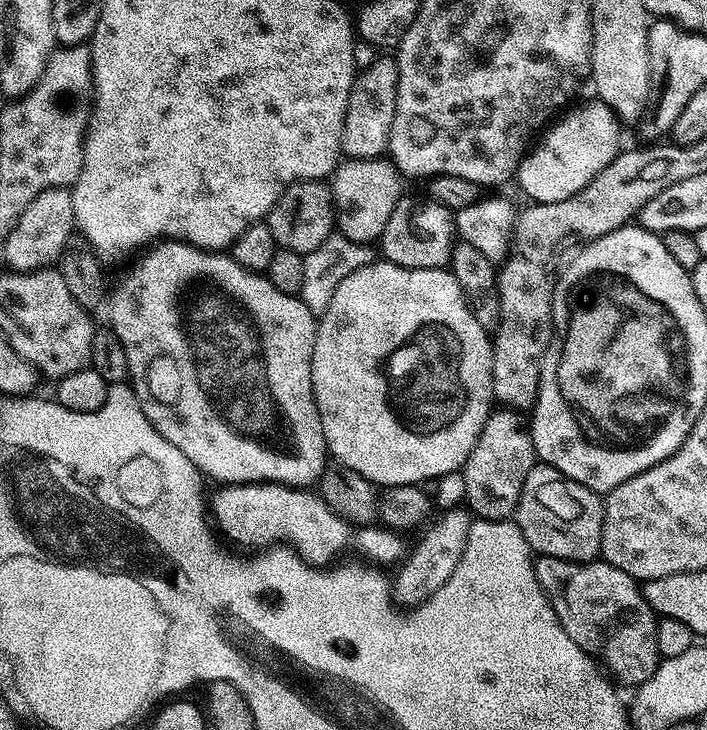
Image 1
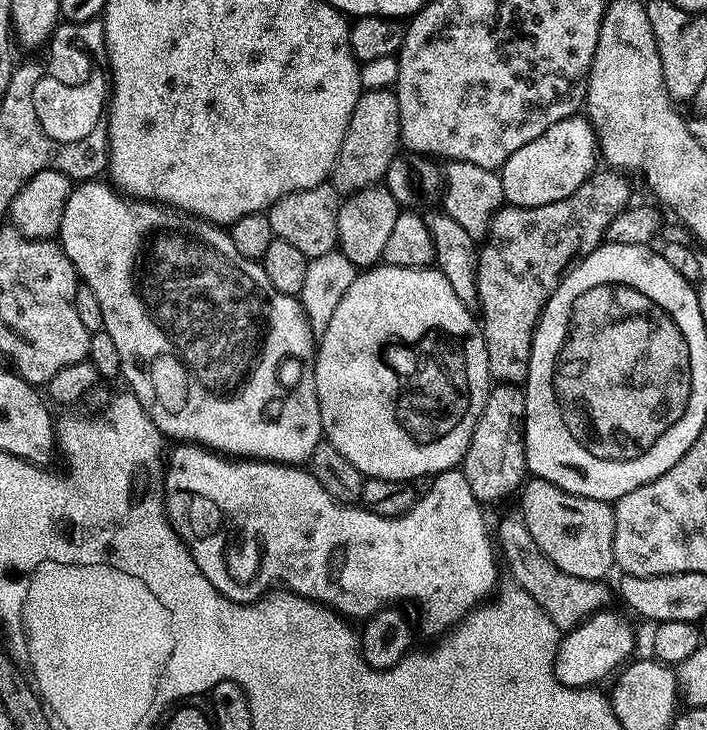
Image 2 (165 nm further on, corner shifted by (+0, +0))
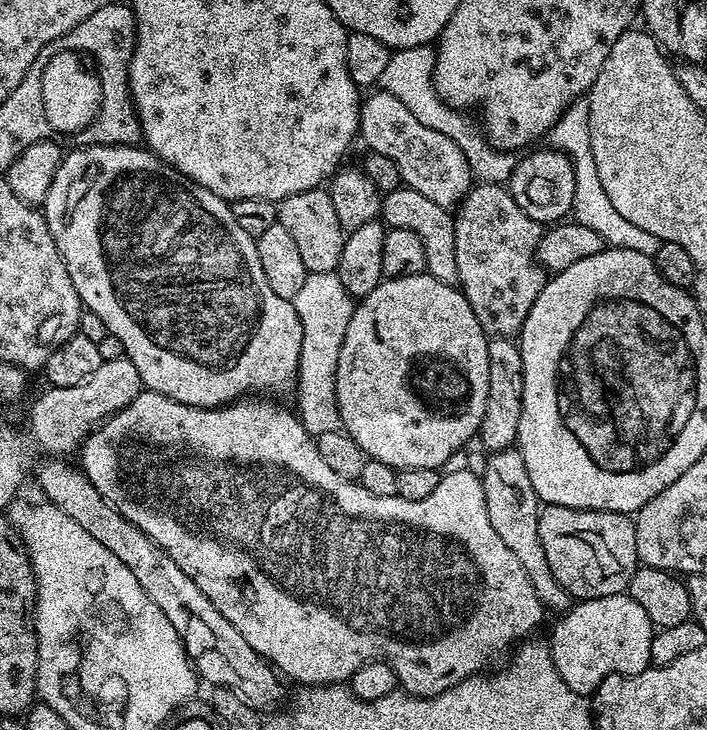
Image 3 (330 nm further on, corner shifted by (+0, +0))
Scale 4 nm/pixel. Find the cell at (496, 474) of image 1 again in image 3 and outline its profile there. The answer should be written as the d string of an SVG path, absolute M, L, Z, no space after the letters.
M492 338L488 342L488 389L486 410L482 414L478 433L479 447L489 453L513 447L520 435L522 398L524 397L524 367L519 343L512 338Z

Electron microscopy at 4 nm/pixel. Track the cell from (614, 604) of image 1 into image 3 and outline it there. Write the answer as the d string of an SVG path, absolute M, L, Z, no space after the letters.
M515 447L503 448L500 452L491 453L488 465L483 474L484 493L486 494L486 514L490 514L490 526L498 530L498 538L506 542L506 547L522 562L522 570L526 570L526 578L530 578L530 586L534 586L534 594L544 603L549 613L563 614L570 607L568 591L550 574L550 566L546 562L546 550L542 550L542 538L538 538L538 518L542 502L536 497L534 486L530 486L530 474L526 474L526 462Z

